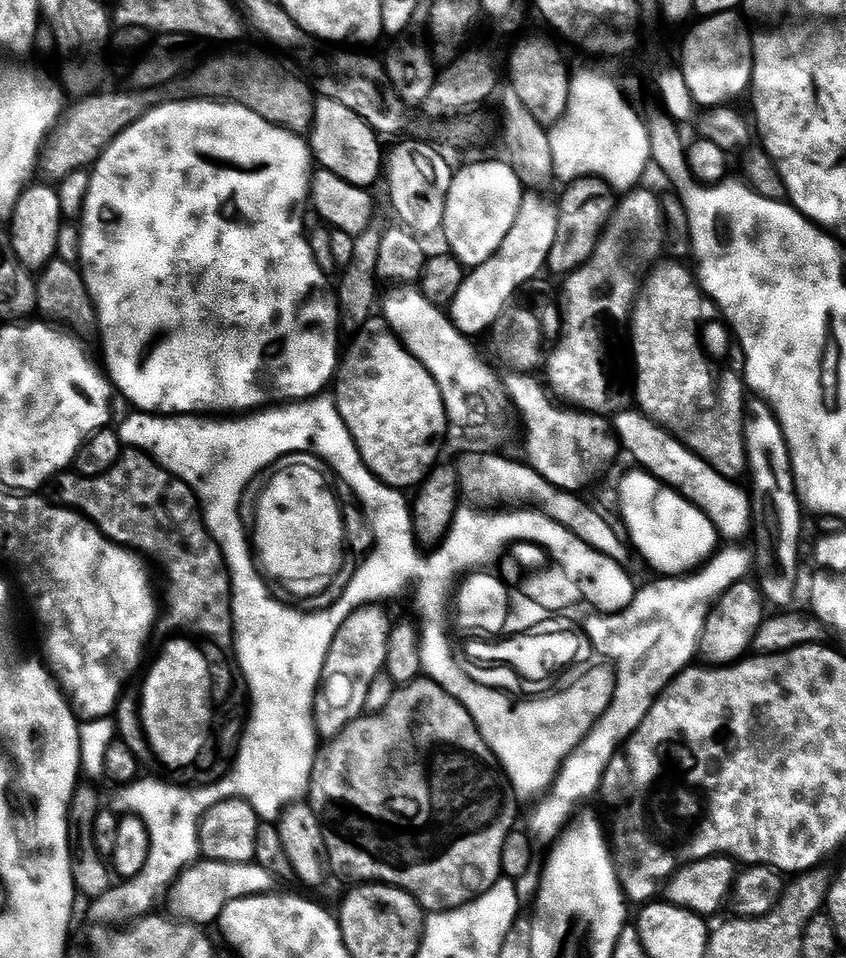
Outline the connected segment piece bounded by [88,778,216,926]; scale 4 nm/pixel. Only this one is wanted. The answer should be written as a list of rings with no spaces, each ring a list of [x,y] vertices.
[[[138,778],[130,784],[121,785],[116,790],[118,792],[112,798],[110,810],[122,818],[134,816],[144,822],[151,840],[150,854],[146,860],[146,865],[143,866],[138,875],[114,884],[111,890],[107,891],[102,898],[91,901],[88,906],[92,917],[102,922],[112,922],[114,924],[111,925],[114,926],[120,926],[149,915],[153,911],[152,906],[157,902],[162,892],[171,883],[173,885],[177,881],[180,873],[183,872],[185,868],[199,859],[202,852],[202,838],[198,818],[203,819],[216,804],[216,790],[214,792],[210,786],[186,790],[184,788],[170,786],[152,778],[148,780],[144,779],[145,778]]]

